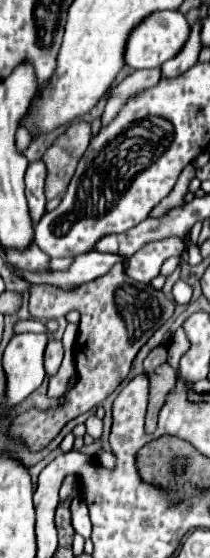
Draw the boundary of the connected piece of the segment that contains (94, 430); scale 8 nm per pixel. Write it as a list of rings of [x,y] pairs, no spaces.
[[[91,415],[87,421],[85,421],[85,427],[87,427],[87,433],[91,435],[91,437],[101,437],[101,431],[103,431],[103,423],[101,423],[101,419],[97,417],[97,415]]]

